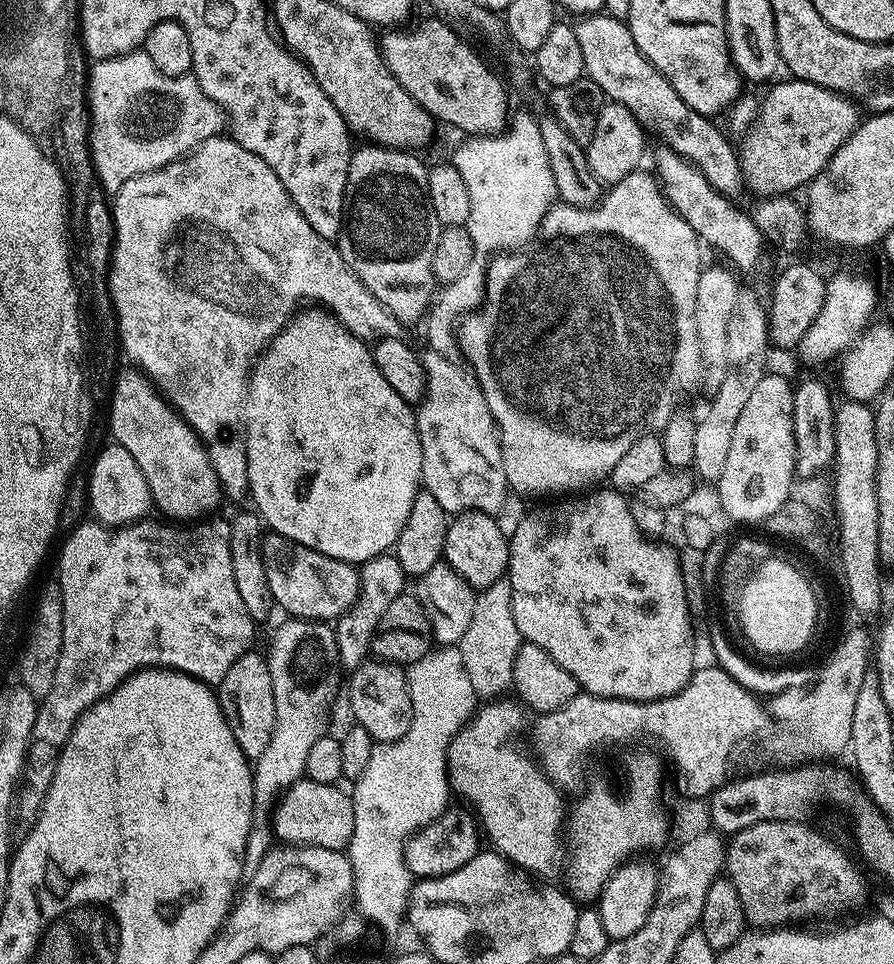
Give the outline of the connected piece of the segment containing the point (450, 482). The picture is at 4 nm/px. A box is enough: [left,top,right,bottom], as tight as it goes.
[414,350,510,514]

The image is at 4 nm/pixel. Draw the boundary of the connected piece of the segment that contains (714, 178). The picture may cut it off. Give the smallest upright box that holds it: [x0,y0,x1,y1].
[574,14,746,198]

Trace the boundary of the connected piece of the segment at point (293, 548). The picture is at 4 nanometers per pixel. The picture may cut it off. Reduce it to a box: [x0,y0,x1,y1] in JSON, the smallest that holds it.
[260,534,360,622]

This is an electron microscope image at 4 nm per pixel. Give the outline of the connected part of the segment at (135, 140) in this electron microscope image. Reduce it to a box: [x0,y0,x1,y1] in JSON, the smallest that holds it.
[86,50,226,194]

